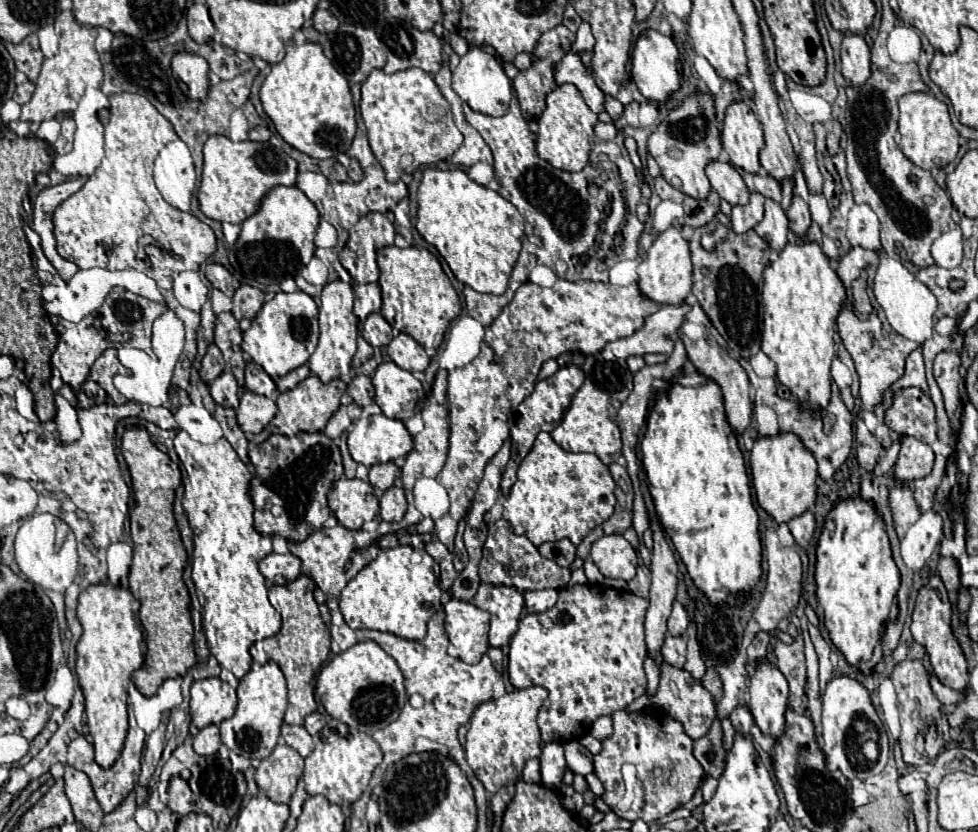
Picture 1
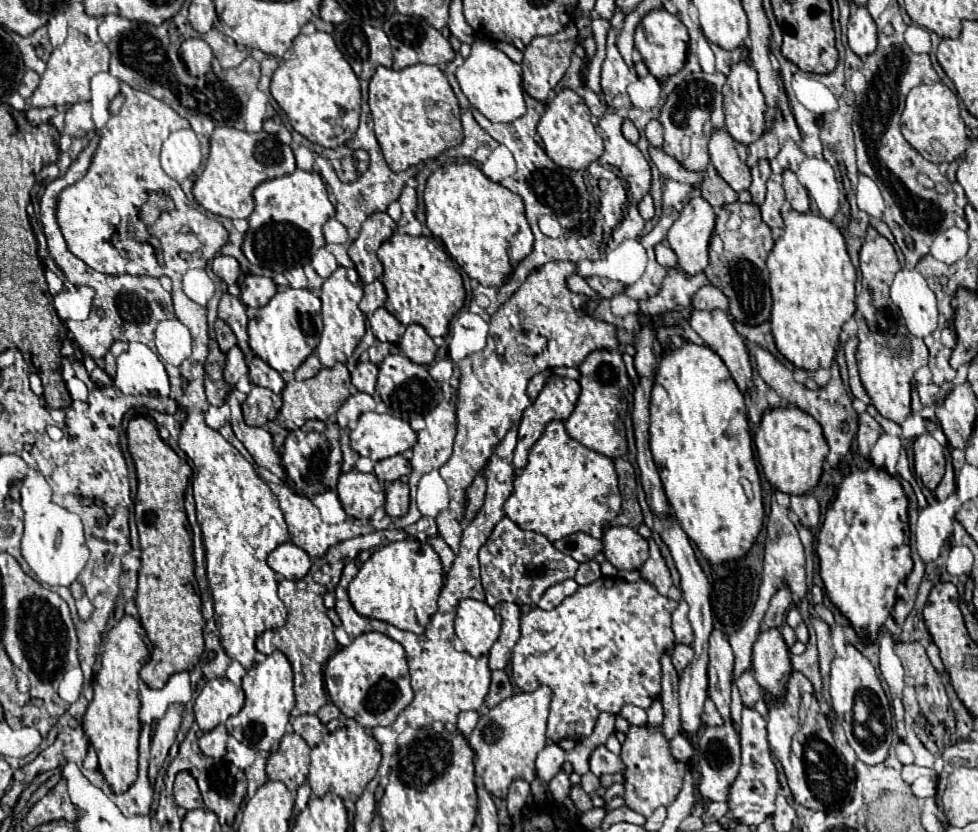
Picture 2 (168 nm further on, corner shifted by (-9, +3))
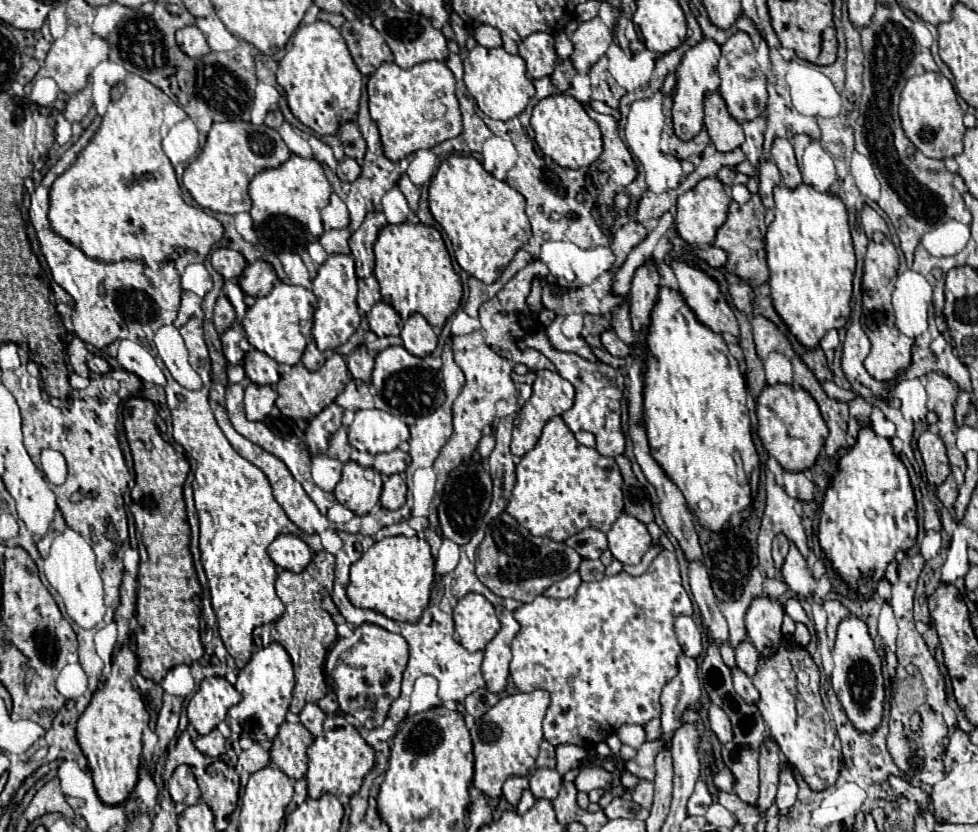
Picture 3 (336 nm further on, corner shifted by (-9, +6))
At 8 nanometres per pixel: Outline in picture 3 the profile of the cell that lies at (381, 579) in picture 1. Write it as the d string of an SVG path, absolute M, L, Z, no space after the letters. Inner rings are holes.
M385 537L375 541L359 561L351 565L347 597L355 607L373 609L395 621L415 623L429 605L435 559L429 543L419 537Z

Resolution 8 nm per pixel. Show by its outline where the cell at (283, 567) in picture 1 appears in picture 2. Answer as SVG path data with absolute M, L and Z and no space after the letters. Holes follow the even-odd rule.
M285 542L269 554L267 564L287 580L301 580L311 568L311 558L303 548Z

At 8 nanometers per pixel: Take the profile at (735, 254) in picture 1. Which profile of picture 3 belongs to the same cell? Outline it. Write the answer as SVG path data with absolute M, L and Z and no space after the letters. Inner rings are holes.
M751 195L751 199L745 205L739 205L735 201L731 203L727 221L719 227L713 243L715 247L727 251L729 255L725 269L745 279L751 287L757 287L759 283L765 283L769 279L769 269L765 261L765 231L767 231L765 207L757 195ZM759 251L761 251L761 257L759 257Z

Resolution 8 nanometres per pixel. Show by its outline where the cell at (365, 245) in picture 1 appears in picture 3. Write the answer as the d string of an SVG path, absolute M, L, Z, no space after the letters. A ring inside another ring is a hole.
M379 211L367 213L363 225L351 235L349 247L351 255L355 259L355 273L357 277L369 277L375 267L375 257L373 257L373 245L377 241L379 231L387 225L387 219Z

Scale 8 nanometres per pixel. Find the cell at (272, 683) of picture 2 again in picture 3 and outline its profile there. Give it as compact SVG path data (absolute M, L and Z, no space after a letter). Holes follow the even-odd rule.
M269 643L267 647L257 649L247 661L247 665L239 669L237 673L235 689L241 693L241 701L229 709L225 719L231 731L241 737L249 737L257 743L265 739L273 739L289 711L293 685L295 685L293 663L291 663L291 657L287 657L287 651L283 649L283 645Z

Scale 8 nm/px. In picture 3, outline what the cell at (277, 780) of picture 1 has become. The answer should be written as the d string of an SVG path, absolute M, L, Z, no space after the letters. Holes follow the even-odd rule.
M283 723L271 747L271 763L275 763L287 777L301 779L307 773L307 747L313 735L303 723Z

